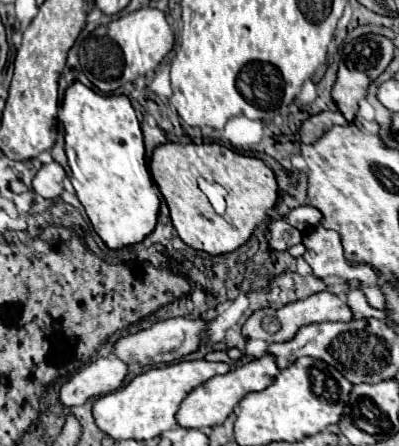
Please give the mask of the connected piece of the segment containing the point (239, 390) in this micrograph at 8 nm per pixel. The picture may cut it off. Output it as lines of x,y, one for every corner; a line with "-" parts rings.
261,356
233,372
227,372
223,376
215,376
211,380
207,380
205,384
197,386
191,394
187,394
187,398
183,400
179,414
177,414
177,424
181,428
213,428
225,422
225,418
233,412
233,408
237,406
237,402
253,390
263,390
267,388
275,376
279,374
279,368
275,366
273,356

